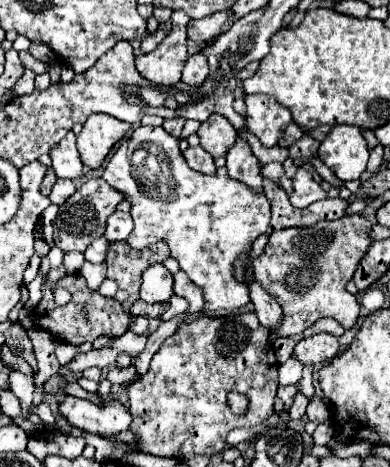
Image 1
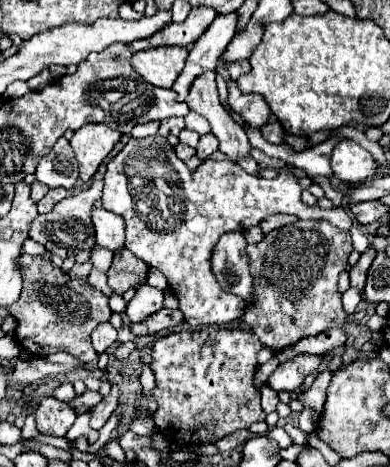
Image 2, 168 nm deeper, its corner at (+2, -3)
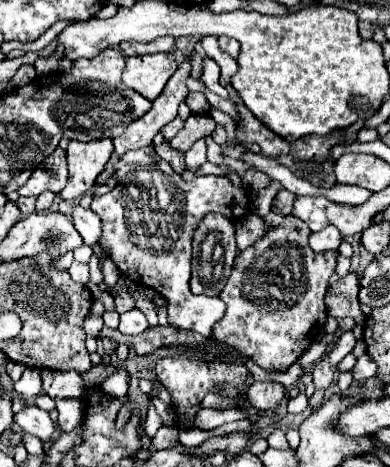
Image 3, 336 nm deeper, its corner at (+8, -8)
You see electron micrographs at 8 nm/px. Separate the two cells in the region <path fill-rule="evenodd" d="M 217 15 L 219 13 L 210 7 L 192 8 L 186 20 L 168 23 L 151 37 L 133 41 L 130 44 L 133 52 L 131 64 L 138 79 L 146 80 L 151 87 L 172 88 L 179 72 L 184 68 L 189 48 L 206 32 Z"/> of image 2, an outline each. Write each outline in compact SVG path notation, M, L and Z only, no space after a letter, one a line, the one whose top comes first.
M210 7L192 8L186 20L168 23L151 37L133 41L130 48L132 52L168 45L191 48L206 32L207 27L210 27L217 15L219 13Z
M176 45L154 47L145 51L133 52L131 64L138 79L146 80L151 87L170 89L179 76L179 72L184 68L187 55L189 55L189 48L186 47Z

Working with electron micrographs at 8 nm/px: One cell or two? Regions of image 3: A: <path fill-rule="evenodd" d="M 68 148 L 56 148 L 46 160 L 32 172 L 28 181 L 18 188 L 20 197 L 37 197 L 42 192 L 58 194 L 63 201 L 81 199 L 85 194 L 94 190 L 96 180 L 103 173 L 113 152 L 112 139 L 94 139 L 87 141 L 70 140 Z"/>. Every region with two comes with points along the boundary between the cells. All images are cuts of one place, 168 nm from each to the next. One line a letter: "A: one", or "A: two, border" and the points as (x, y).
A: two, border (65, 150), (67, 179), (58, 194)

